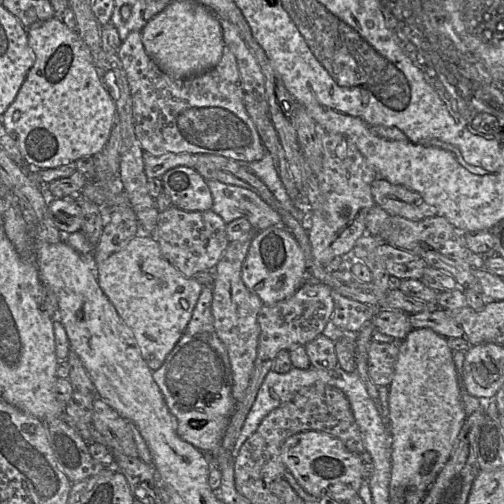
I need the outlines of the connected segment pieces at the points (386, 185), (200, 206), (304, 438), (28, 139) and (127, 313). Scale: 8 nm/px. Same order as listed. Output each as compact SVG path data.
M377 178L372 183L371 192L375 203L391 215L412 221L437 215L437 209L428 204L419 193L383 178Z
M172 168L161 177L161 182L172 206L194 212L210 210L213 205L206 180L194 168Z
M304 431L288 438L282 447L282 461L300 486L318 499L327 496L347 503L358 494L364 481L361 456L349 451L339 438L325 432Z
M55 16L38 26L34 26L27 30L29 46L35 54L35 63L32 68L29 70L25 81L23 82L16 99L13 103L7 108L5 113L1 116L1 121L4 124L7 132L12 135L16 142L17 146L25 158L26 162L33 166L35 169L47 169L47 168L57 168L63 164L67 164L71 161L77 161L78 159L84 156L93 156L98 155L106 145L113 125L115 124L116 116L116 102L112 99L108 90L101 82L97 68L94 64L92 54L81 38L77 31L69 29L61 18Z
M136 235L131 238L123 248L97 266L97 273L101 289L133 332L145 362L152 371L158 369L187 327L203 286L194 277L185 277L168 262L163 257L159 244L151 236Z

